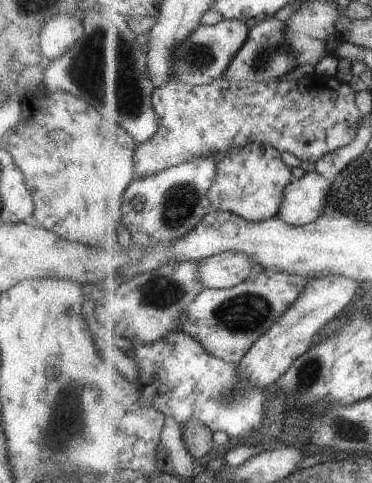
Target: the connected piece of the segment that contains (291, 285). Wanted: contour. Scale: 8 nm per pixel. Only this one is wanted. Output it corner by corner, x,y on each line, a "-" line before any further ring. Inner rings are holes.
267,270
233,288
206,288
184,312
183,332
197,340
211,356
238,365
279,318
297,304
309,281
295,274

